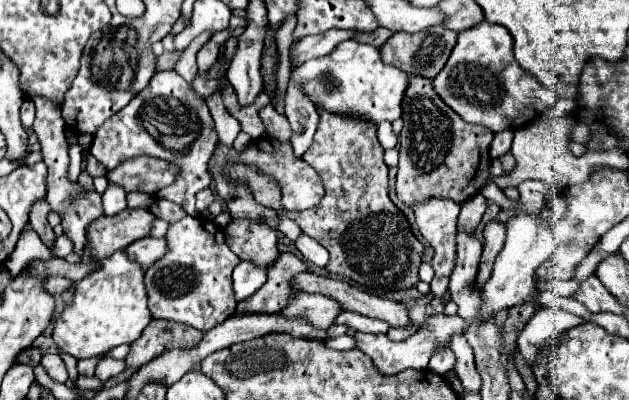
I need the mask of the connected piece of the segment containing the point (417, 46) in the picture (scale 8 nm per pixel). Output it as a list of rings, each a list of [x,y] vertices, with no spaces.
[[[430,27],[426,31],[420,33],[394,33],[382,47],[382,61],[394,67],[400,67],[402,71],[406,71],[408,75],[420,75],[426,79],[432,79],[440,73],[440,69],[444,67],[444,63],[448,61],[454,45],[456,45],[456,31],[450,31],[446,27]]]

